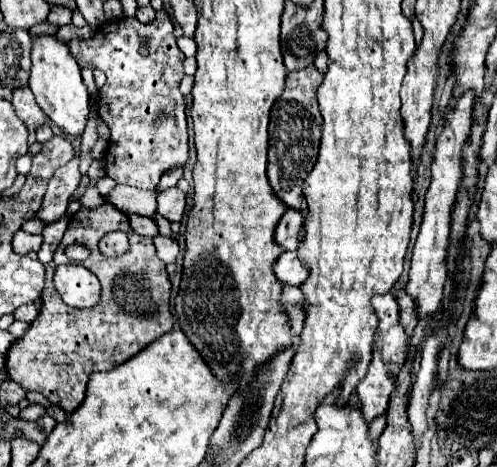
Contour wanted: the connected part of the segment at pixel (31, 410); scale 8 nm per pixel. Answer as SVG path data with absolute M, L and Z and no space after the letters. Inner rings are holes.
M32 403L32 405L28 405L28 407L24 407L24 409L20 411L20 417L26 419L26 421L36 421L36 419L40 419L44 413L46 413L46 407L44 407L44 405Z

